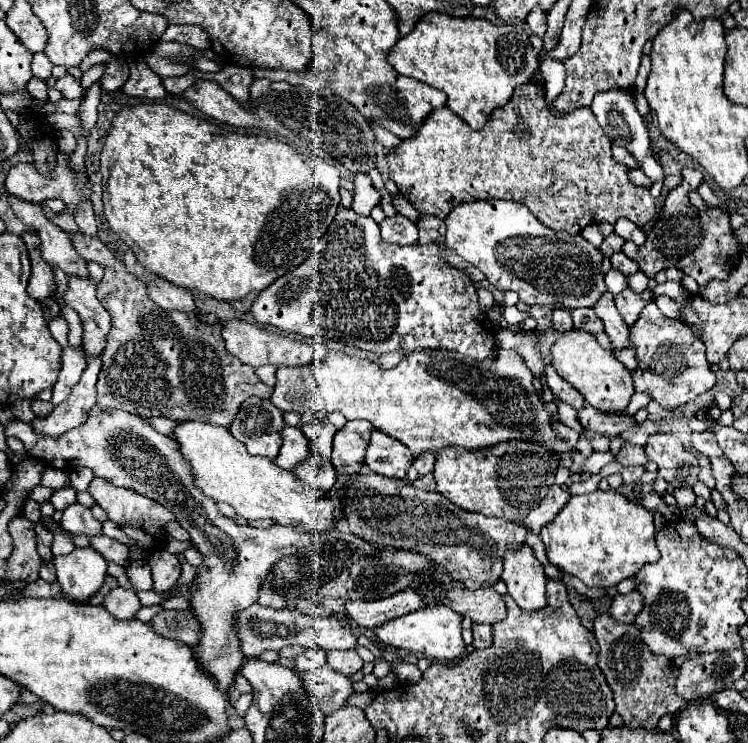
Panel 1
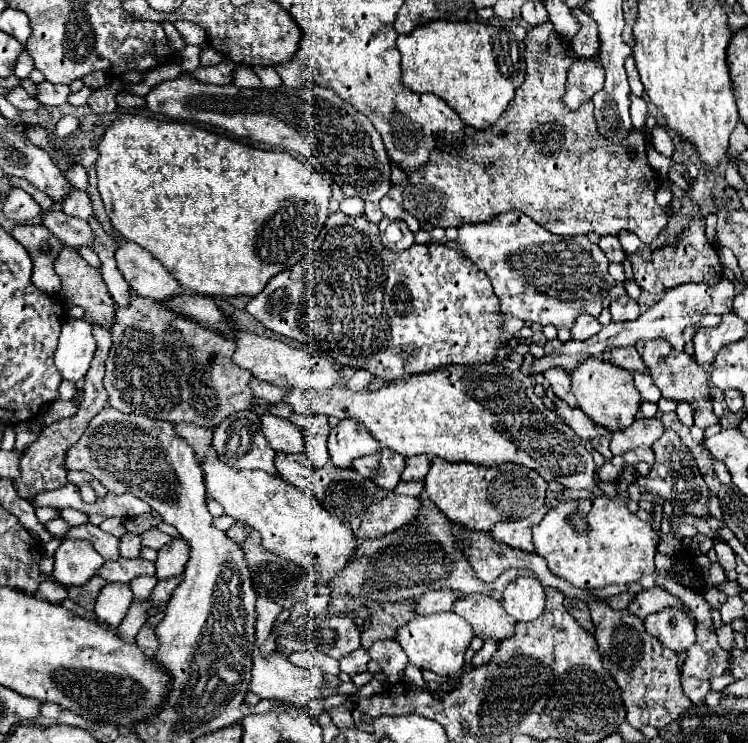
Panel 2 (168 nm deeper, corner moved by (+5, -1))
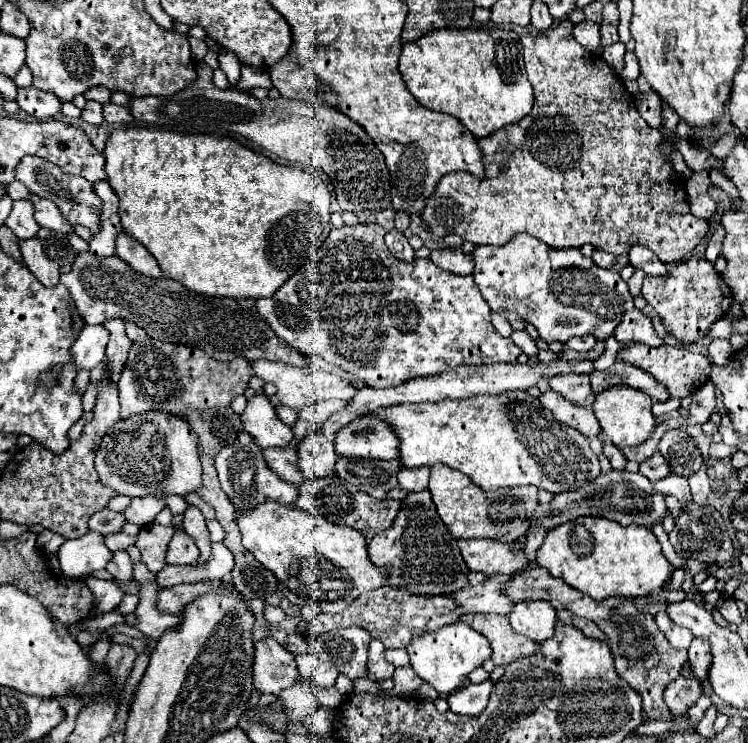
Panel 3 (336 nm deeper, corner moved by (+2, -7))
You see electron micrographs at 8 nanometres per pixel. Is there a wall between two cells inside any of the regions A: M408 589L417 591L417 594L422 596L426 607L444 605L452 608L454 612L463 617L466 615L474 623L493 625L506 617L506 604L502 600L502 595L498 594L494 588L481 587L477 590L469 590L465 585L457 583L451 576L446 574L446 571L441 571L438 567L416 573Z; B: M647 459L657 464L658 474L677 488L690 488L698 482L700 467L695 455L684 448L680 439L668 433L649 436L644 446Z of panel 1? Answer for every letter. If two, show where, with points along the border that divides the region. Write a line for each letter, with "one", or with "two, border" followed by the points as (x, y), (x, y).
A: one
B: one

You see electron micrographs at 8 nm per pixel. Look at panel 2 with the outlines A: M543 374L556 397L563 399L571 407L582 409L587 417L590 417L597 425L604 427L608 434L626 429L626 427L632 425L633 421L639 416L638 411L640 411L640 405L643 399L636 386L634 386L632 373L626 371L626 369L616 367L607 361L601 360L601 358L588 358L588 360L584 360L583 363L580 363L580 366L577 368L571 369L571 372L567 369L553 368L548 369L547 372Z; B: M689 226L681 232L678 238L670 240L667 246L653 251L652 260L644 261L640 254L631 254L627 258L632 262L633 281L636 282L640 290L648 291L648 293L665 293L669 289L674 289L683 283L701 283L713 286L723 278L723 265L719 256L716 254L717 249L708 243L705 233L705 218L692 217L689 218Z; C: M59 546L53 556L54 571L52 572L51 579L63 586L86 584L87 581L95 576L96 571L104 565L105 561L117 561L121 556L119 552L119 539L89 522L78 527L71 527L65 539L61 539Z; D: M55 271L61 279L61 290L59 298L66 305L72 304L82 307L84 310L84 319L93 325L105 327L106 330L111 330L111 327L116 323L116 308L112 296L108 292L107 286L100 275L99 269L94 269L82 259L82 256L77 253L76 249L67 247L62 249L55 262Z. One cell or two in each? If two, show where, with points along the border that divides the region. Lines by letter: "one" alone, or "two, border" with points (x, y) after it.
A: two, border (571, 372), (570, 388), (578, 406)
B: one
C: two, border (65, 538), (85, 538), (105, 560)
D: one

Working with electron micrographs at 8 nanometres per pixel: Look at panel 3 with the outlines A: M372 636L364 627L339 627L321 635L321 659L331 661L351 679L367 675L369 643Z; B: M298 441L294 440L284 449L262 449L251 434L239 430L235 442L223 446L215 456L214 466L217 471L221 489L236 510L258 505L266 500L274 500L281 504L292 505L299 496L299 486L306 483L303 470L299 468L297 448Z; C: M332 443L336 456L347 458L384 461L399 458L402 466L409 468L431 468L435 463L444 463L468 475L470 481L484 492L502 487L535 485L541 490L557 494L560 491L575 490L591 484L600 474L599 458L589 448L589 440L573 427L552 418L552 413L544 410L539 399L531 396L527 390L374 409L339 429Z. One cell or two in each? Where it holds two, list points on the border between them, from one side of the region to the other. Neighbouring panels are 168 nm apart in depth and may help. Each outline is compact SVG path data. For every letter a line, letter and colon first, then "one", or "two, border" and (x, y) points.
A: one
B: two, border (263, 449), (262, 455), (266, 464), (280, 477), (298, 486)
C: two, border (365, 415), (380, 418), (392, 431), (398, 441), (398, 457)

